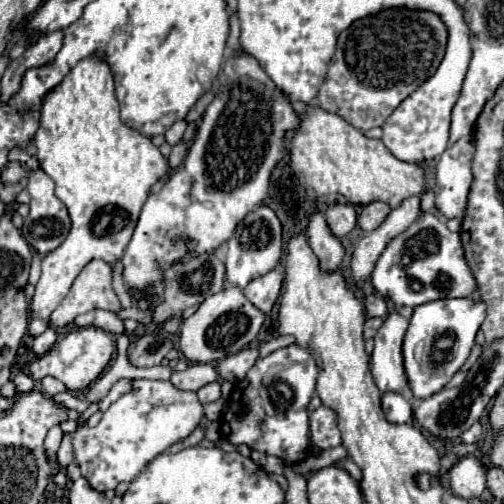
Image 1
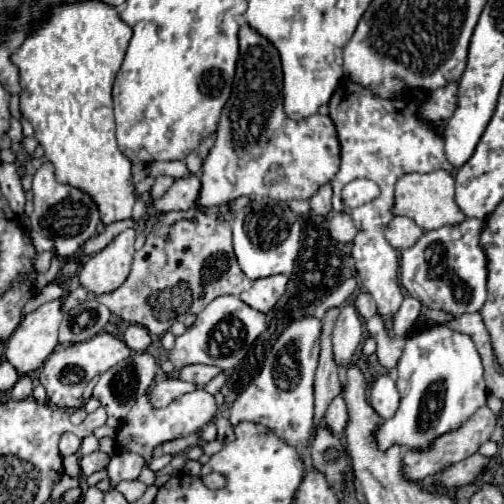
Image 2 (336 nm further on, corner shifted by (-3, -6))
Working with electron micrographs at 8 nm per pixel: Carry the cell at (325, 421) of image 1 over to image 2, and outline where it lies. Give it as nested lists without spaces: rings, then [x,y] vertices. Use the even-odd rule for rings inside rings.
[[[337,395],[331,401],[331,405],[327,407],[325,423],[333,431],[333,435],[343,435],[345,425],[347,425],[347,407],[345,407],[345,401],[343,401],[341,395]]]

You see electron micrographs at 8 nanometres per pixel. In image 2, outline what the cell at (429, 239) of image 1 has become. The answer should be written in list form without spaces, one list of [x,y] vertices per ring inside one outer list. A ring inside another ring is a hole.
[[[465,219],[457,225],[447,225],[435,231],[425,231],[417,243],[405,251],[401,251],[399,257],[399,283],[401,287],[415,299],[419,299],[429,309],[441,309],[451,315],[463,315],[463,313],[475,313],[483,307],[487,299],[487,259],[483,249],[479,247],[479,233],[483,229],[481,219]]]

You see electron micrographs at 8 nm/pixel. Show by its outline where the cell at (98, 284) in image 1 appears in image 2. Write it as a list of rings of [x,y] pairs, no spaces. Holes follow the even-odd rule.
[[[135,229],[119,233],[103,251],[89,257],[79,271],[79,283],[91,295],[111,293],[123,285],[131,271]]]

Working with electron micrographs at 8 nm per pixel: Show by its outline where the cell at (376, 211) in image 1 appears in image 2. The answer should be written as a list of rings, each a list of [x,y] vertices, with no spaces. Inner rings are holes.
[[[393,217],[385,229],[385,239],[397,251],[411,247],[421,235],[423,235],[423,231],[409,217]]]

